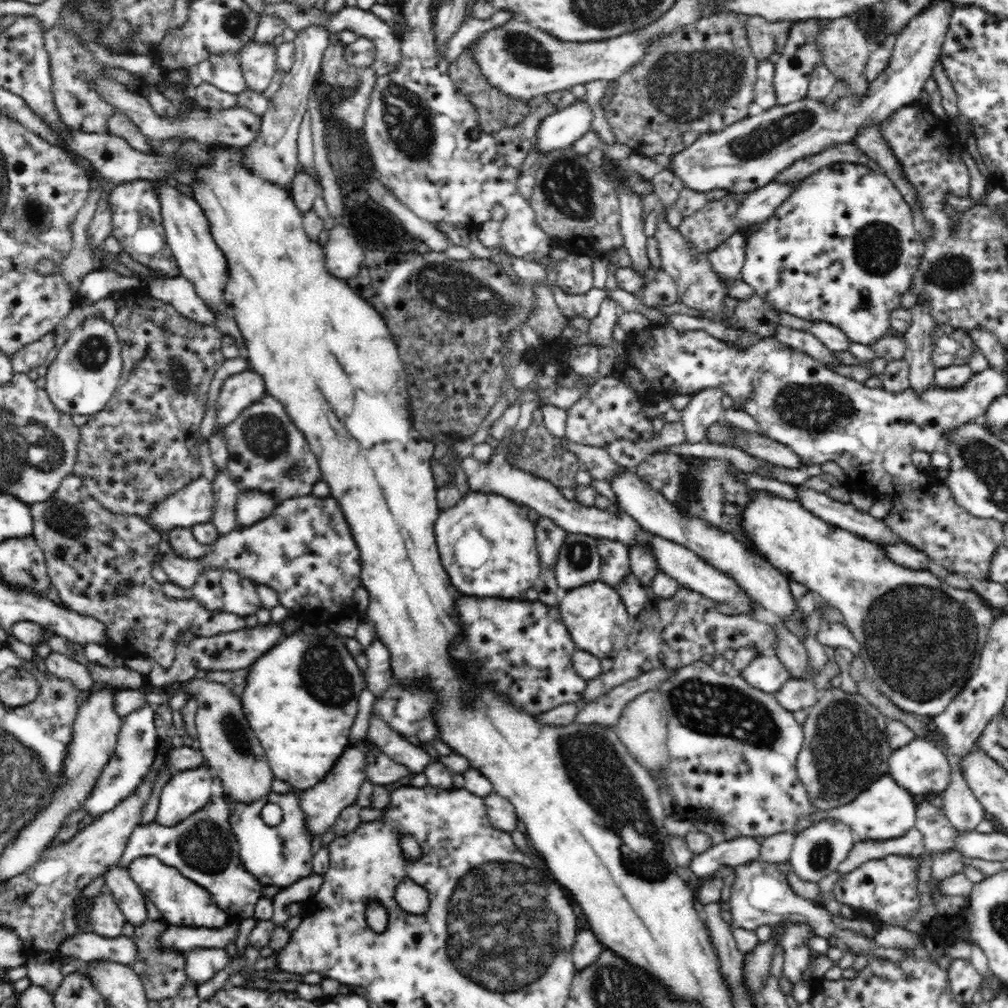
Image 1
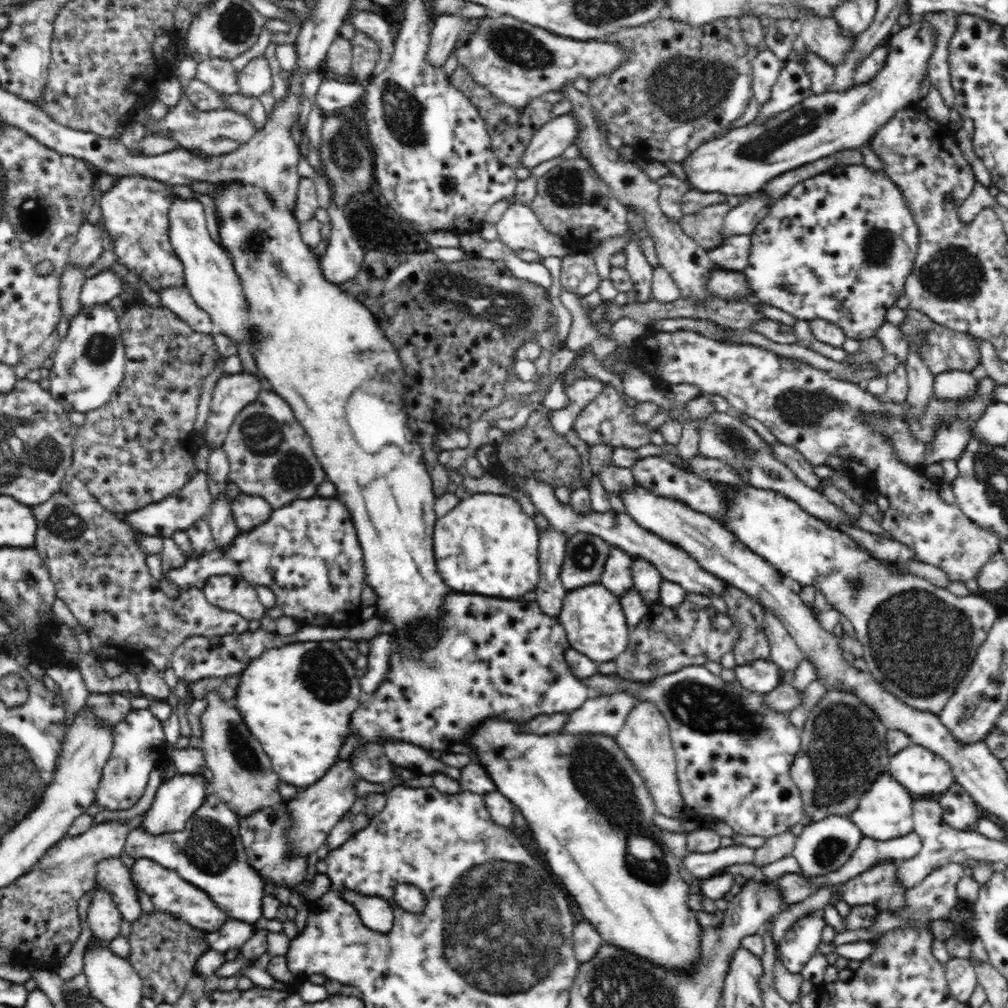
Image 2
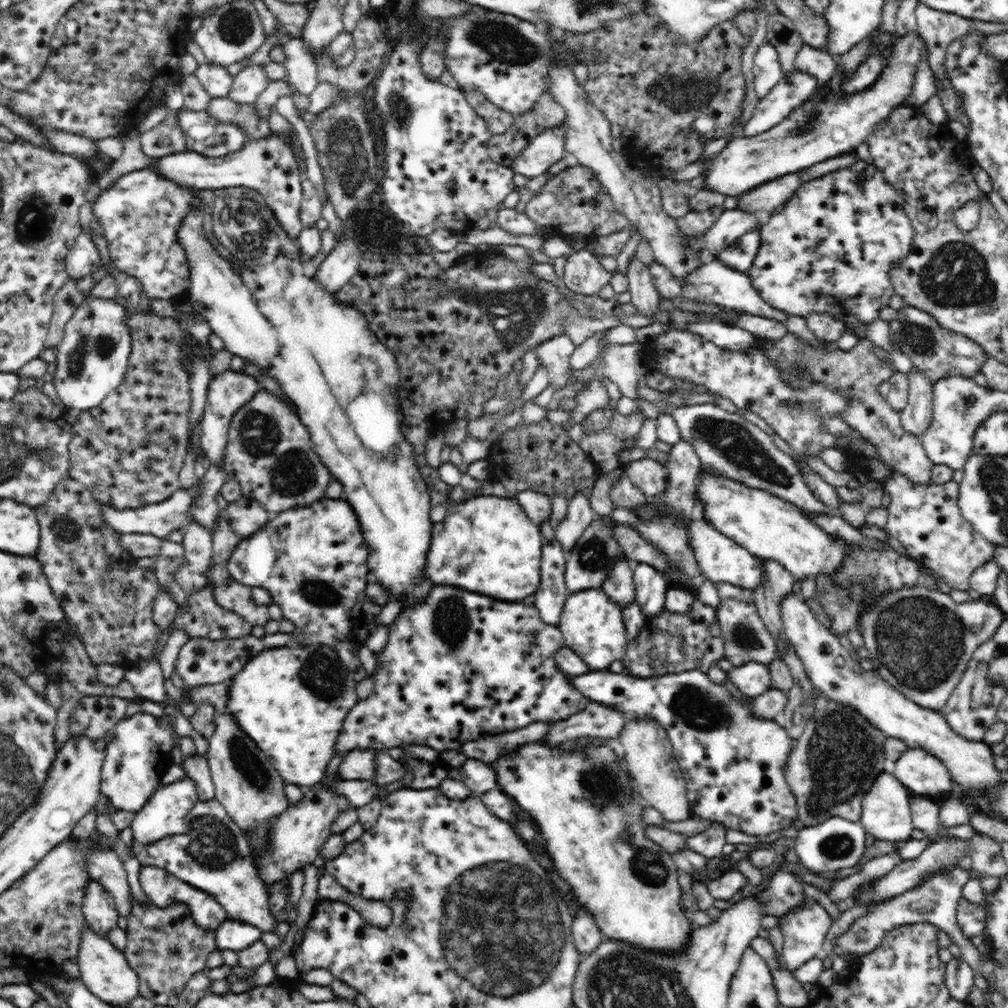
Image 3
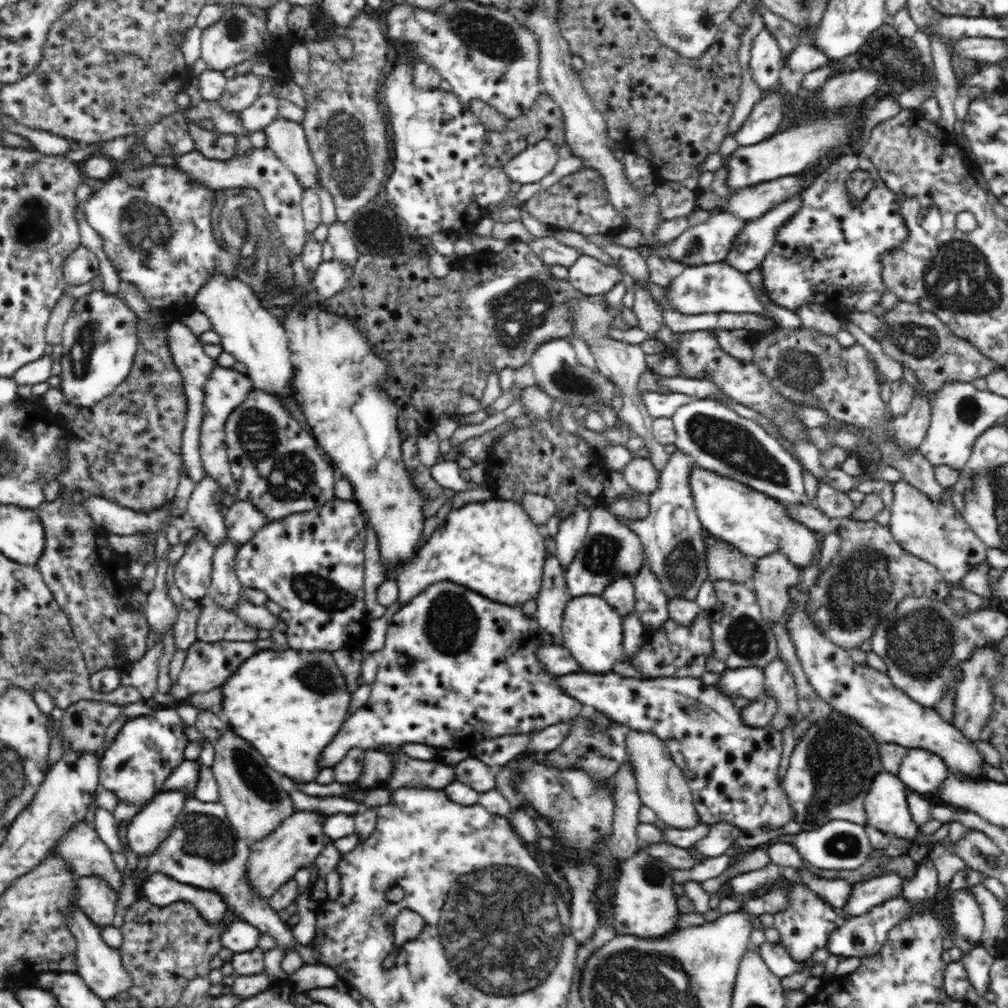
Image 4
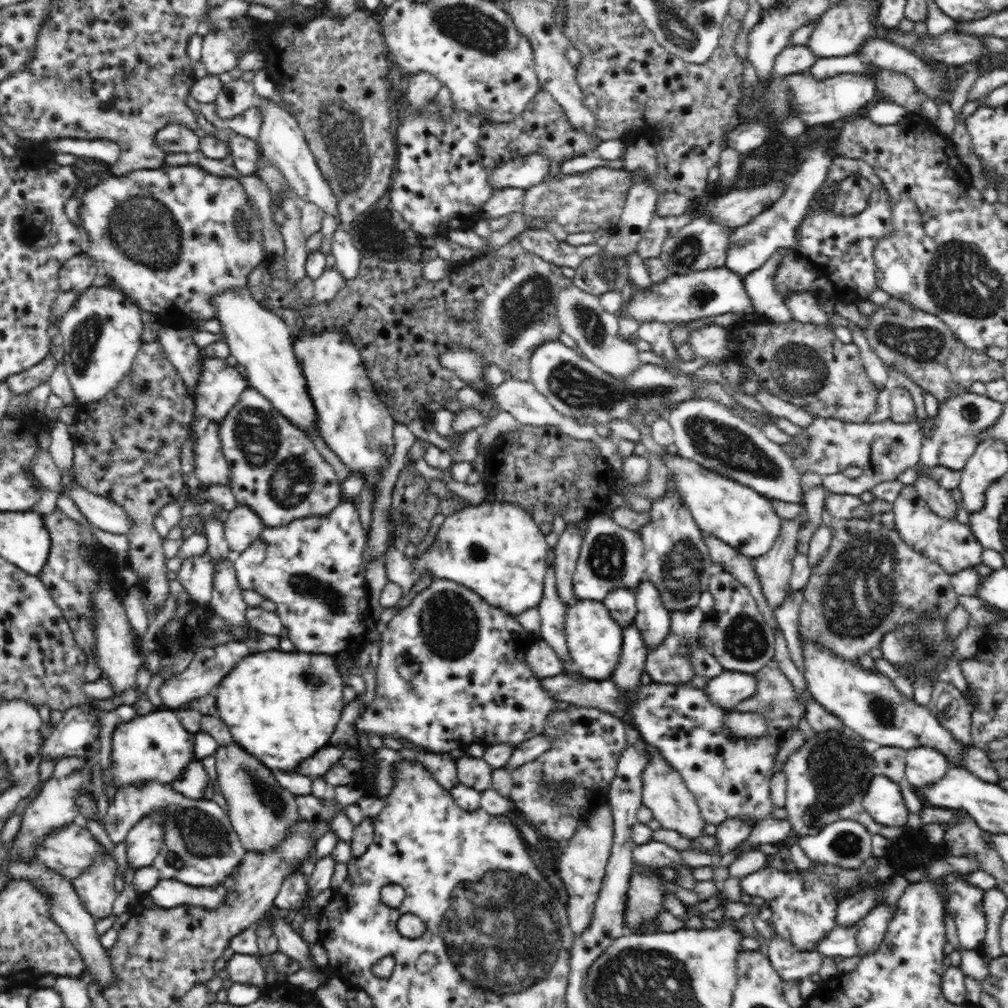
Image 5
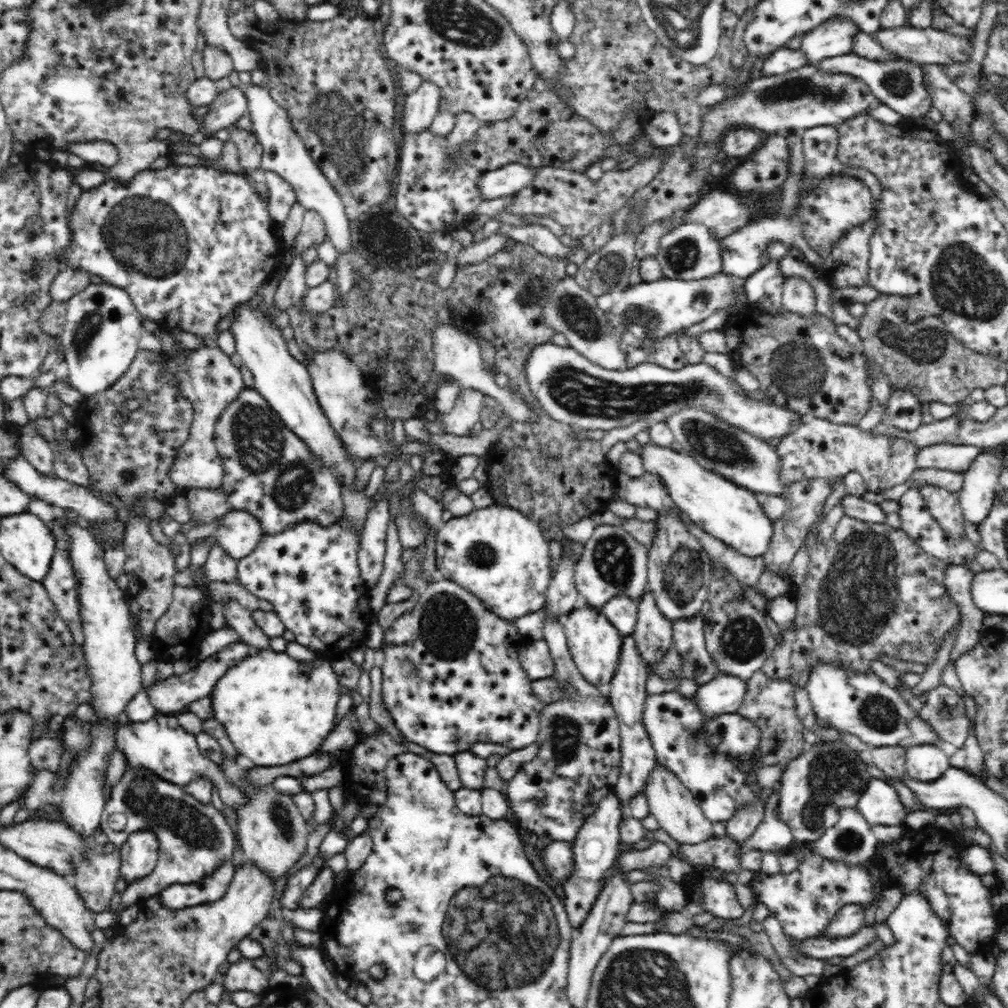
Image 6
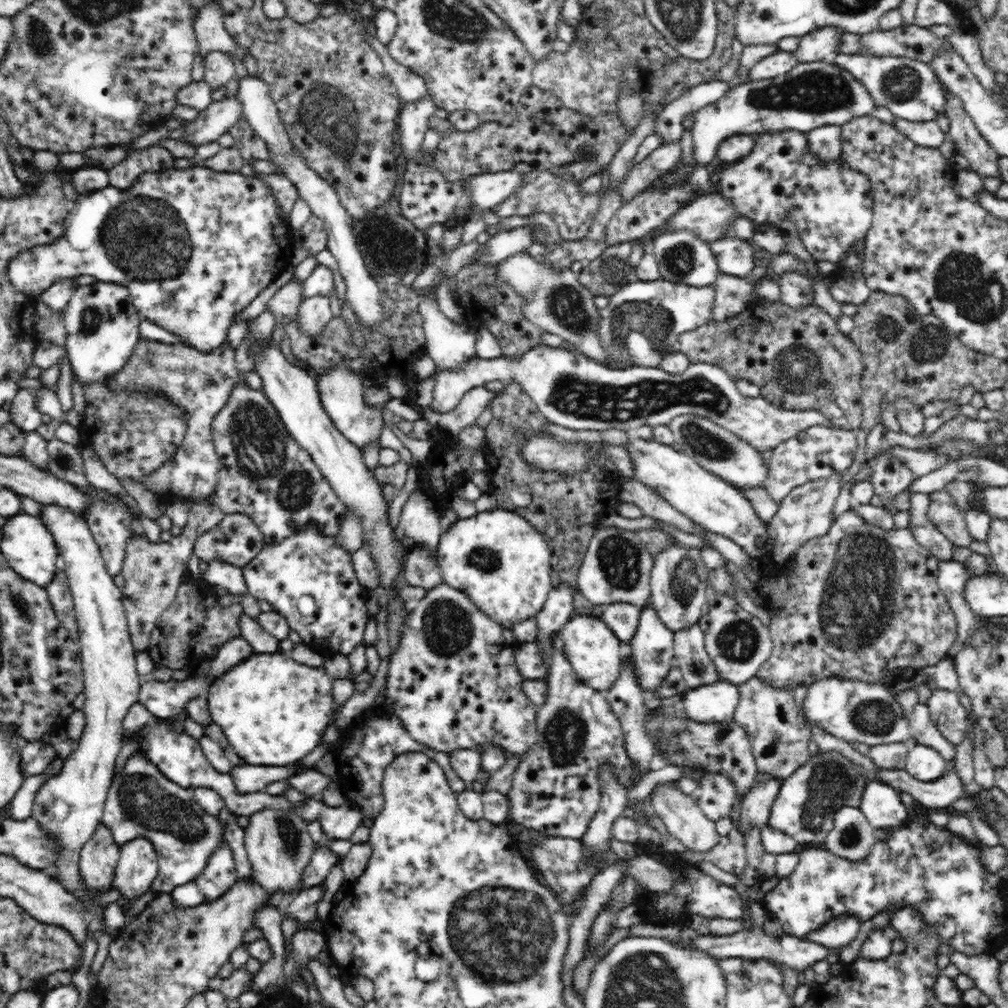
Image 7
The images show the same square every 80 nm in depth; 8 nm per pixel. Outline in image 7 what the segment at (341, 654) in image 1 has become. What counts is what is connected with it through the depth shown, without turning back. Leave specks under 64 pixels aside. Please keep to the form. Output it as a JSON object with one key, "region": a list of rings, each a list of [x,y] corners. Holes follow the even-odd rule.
{"region":[[[278,652],[253,655],[233,666],[214,680],[205,696],[213,723],[216,722],[226,732],[228,742],[248,765],[286,766],[302,760],[318,746],[326,724],[330,724],[337,709],[333,698],[333,684],[333,679],[328,677],[324,667],[310,668],[298,664],[286,653]]]}

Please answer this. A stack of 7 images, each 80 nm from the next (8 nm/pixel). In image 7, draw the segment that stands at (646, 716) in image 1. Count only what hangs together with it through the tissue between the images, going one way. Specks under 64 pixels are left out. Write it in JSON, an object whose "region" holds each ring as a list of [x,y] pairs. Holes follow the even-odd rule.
{"region":[[[678,782],[658,785],[652,792],[651,813],[657,814],[664,822],[666,829],[694,852],[712,850],[720,842],[720,833],[716,830],[714,821],[711,821],[698,806],[695,795],[683,794],[677,787]]]}

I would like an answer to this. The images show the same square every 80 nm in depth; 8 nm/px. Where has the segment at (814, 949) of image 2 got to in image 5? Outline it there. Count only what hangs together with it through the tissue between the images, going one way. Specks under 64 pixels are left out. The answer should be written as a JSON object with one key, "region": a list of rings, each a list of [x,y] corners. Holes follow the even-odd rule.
{"region":[[[816,861],[813,862],[813,865],[812,870],[789,871],[789,873],[784,873],[766,865],[758,872],[742,877],[740,883],[740,888],[748,895],[752,897],[760,896],[760,898],[765,900],[767,906],[773,912],[771,922],[777,934],[786,939],[786,941],[790,941],[790,944],[794,945],[794,948],[798,949],[800,953],[814,950],[815,944],[820,942],[835,928],[837,904],[843,899],[854,896],[854,893],[858,892],[866,884],[866,882],[860,883],[860,871],[857,869],[847,869],[836,865],[822,865],[822,863]],[[840,890],[850,893],[846,893],[842,898],[840,897]]]}

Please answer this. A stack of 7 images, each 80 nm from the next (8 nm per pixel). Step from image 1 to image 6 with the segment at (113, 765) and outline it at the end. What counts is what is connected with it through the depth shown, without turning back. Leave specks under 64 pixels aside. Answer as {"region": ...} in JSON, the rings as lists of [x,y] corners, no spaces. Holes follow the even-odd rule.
{"region":[[[155,715],[143,722],[118,726],[115,734],[115,746],[124,752],[128,762],[128,772],[141,772],[142,775],[154,775],[167,782],[184,787],[195,779],[208,779],[218,789],[222,802],[235,809],[245,798],[224,779],[222,769],[215,762],[202,755],[195,734],[182,728],[175,715]]]}

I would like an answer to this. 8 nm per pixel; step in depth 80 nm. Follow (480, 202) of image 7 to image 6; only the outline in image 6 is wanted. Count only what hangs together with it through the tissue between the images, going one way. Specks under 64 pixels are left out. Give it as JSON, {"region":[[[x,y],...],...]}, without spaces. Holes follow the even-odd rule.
{"region":[[[511,163],[494,171],[486,171],[481,176],[481,190],[486,201],[492,201],[504,196],[516,195],[536,180],[536,167],[526,167],[522,164]]]}

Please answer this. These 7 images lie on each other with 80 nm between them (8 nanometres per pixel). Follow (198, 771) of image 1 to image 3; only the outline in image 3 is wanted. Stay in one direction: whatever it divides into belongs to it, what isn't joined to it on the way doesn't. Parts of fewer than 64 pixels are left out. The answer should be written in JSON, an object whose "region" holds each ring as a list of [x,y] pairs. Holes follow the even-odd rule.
{"region":[[[190,778],[160,787],[150,796],[148,802],[136,813],[131,823],[133,840],[140,844],[152,844],[169,834],[182,834],[186,830],[185,818],[188,811],[200,801],[196,783]]]}

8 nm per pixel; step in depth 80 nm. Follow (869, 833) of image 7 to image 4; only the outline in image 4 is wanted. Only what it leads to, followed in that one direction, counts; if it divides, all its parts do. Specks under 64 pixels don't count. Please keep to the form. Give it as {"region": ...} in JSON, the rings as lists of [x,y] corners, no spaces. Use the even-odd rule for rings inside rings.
{"region":[[[830,820],[820,828],[801,830],[795,834],[793,842],[803,860],[824,870],[856,870],[868,860],[868,853],[871,851],[864,825],[848,820]]]}

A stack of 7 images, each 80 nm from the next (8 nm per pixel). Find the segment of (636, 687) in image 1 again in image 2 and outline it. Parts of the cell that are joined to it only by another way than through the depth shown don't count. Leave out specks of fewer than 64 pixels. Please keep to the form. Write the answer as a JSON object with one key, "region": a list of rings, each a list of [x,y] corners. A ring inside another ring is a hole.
{"region":[[[629,690],[606,696],[591,696],[581,708],[570,714],[560,732],[597,732],[616,737],[635,702],[638,700]]]}

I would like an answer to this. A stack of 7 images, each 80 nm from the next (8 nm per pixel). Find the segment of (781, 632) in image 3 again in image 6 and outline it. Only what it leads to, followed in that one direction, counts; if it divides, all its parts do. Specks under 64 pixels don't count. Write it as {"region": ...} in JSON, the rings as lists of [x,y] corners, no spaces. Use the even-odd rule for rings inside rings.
{"region":[[[806,478],[806,480],[791,484],[789,491],[781,496],[788,503],[788,510],[773,522],[772,538],[768,550],[762,556],[764,557],[764,571],[771,570],[781,577],[784,576],[794,555],[800,550],[804,538],[808,536],[812,524],[823,520],[824,502],[832,494],[832,485],[832,481],[825,478]]]}

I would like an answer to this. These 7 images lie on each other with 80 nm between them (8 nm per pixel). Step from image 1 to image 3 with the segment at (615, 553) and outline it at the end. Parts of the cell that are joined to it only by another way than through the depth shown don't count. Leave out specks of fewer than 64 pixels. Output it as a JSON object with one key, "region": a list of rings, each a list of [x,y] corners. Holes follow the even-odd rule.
{"region":[[[619,555],[615,562],[610,564],[608,575],[600,588],[622,608],[635,600],[633,565],[632,560],[621,558]]]}

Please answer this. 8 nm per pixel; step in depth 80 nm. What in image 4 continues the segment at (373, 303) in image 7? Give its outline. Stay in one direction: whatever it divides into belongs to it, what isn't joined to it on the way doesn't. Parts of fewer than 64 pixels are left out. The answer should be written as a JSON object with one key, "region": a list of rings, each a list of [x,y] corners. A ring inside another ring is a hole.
{"region":[[[278,116],[265,126],[266,145],[270,145],[297,174],[302,190],[318,191],[319,171],[313,159],[307,138],[298,122]]]}

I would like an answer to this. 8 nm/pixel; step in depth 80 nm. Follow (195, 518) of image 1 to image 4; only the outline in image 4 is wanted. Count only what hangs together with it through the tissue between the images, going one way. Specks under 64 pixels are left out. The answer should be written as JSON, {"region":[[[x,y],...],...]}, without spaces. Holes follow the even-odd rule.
{"region":[[[88,494],[86,496],[86,509],[95,519],[97,526],[102,527],[108,534],[128,534],[152,532],[156,535],[158,530],[168,522],[167,506],[155,507],[154,510],[134,511],[111,500],[95,497]]]}

